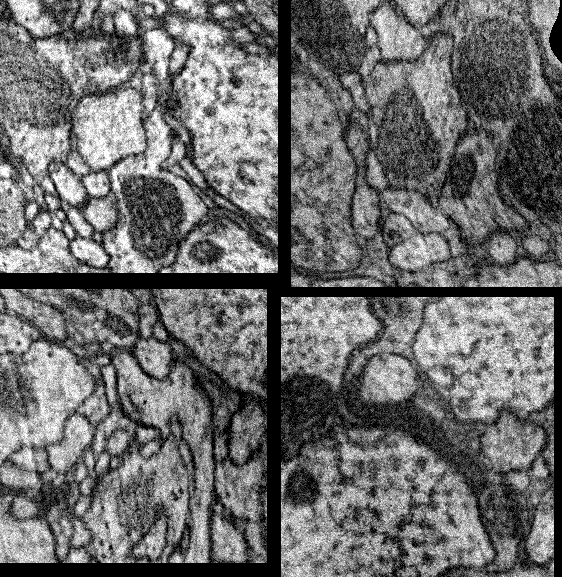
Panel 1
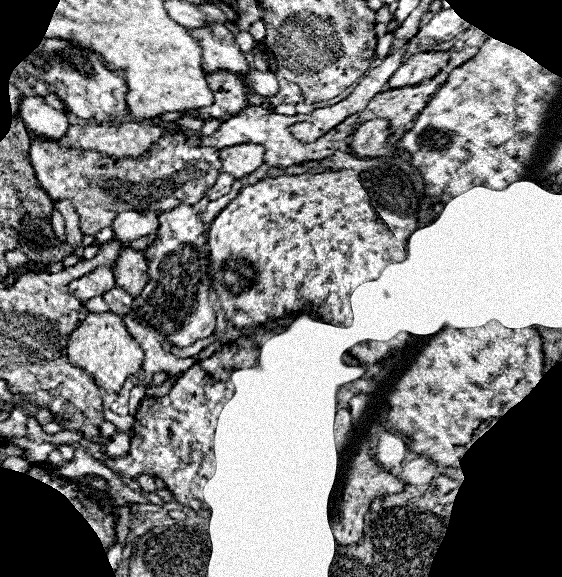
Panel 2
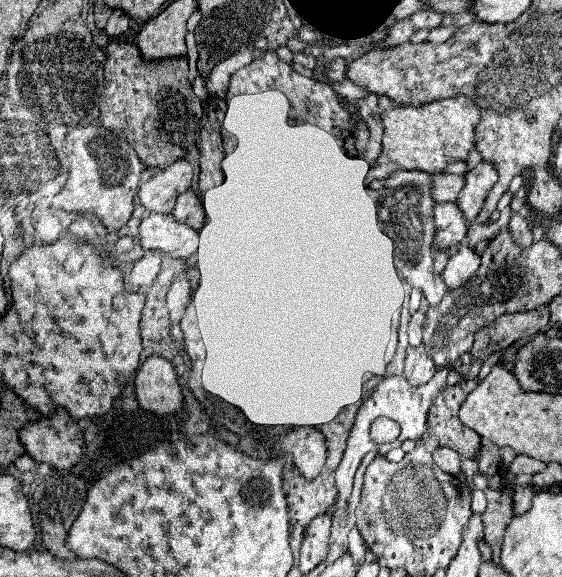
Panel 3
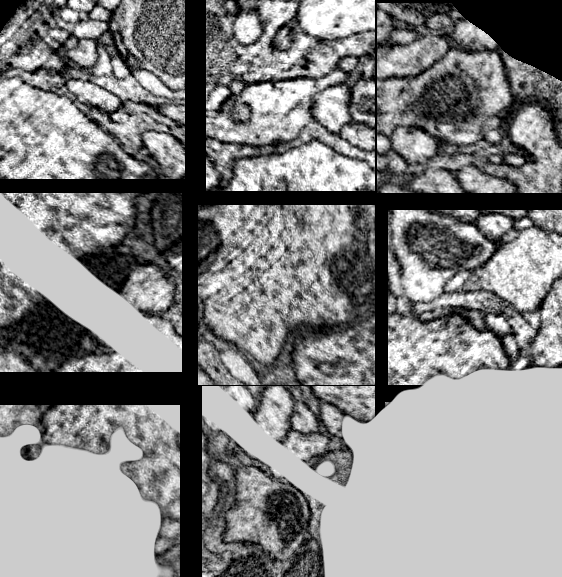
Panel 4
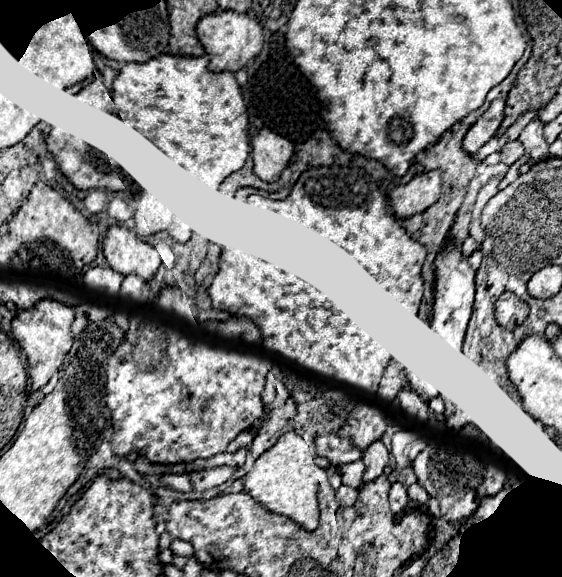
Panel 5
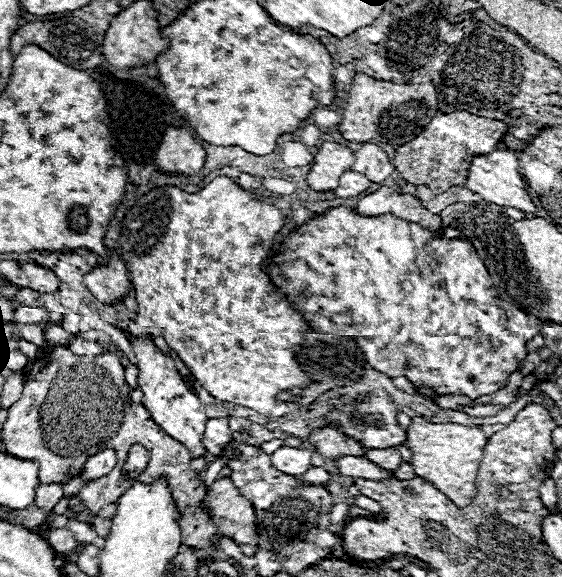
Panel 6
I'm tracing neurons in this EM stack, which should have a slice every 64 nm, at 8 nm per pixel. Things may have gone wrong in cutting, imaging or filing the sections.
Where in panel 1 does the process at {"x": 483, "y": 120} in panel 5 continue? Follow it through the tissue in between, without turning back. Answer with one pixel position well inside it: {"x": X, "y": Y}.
{"x": 227, "y": 547}

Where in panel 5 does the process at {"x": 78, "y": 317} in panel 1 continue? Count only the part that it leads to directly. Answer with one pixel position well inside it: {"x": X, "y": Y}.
{"x": 459, "y": 476}

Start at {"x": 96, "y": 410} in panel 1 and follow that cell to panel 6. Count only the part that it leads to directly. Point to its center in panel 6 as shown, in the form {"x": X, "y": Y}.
{"x": 72, "y": 412}

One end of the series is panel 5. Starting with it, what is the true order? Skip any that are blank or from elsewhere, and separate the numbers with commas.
5, 6, 4, 3, 2, 1

